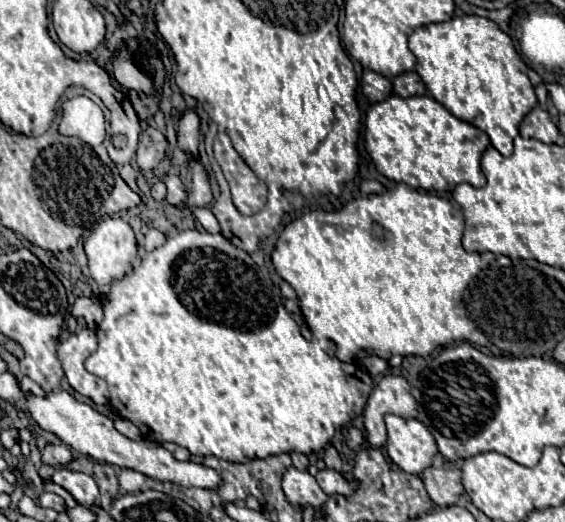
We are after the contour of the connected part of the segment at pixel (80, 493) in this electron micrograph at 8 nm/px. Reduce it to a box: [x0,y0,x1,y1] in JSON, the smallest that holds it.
[52,468,98,506]

